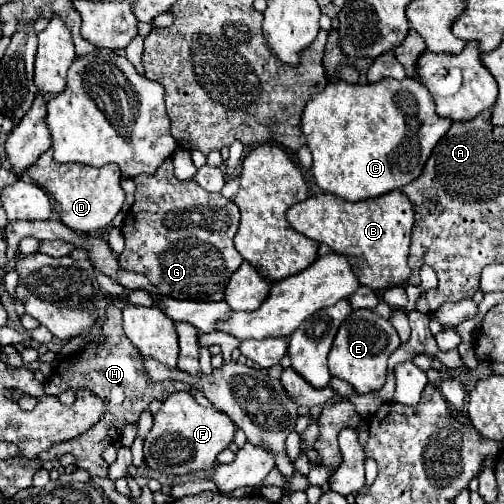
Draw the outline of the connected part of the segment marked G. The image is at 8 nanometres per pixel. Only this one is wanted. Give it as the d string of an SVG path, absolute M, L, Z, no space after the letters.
M167 159L153 175L137 175L135 203L123 225L125 251L119 263L127 271L143 273L165 295L175 299L221 301L229 277L243 263L233 247L239 209L221 193L207 193L197 183L177 181Z

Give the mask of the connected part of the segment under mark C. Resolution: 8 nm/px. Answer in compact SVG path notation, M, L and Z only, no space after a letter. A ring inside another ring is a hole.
M381 79L367 85L351 85L345 81L329 83L321 93L311 97L301 115L301 131L313 155L313 177L317 187L339 195L347 201L363 201L385 195L411 183L423 171L433 147L451 127L451 119L435 113L429 91L415 79Z

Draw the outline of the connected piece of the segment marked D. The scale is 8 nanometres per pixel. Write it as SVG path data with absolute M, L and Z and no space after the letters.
M49 149L43 153L35 165L27 169L27 175L41 185L45 191L49 191L55 199L55 211L59 213L61 223L75 231L83 233L95 233L99 229L105 229L111 225L115 215L121 211L125 193L121 189L121 171L117 165L109 163L103 167L91 167L83 163L55 163L53 161L53 151Z

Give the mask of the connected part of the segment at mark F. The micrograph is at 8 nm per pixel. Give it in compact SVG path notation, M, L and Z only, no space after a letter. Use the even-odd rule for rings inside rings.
M179 391L163 401L153 417L153 427L145 437L145 465L163 475L189 475L215 467L217 455L229 447L235 437L235 423L215 407L199 405L187 391Z

